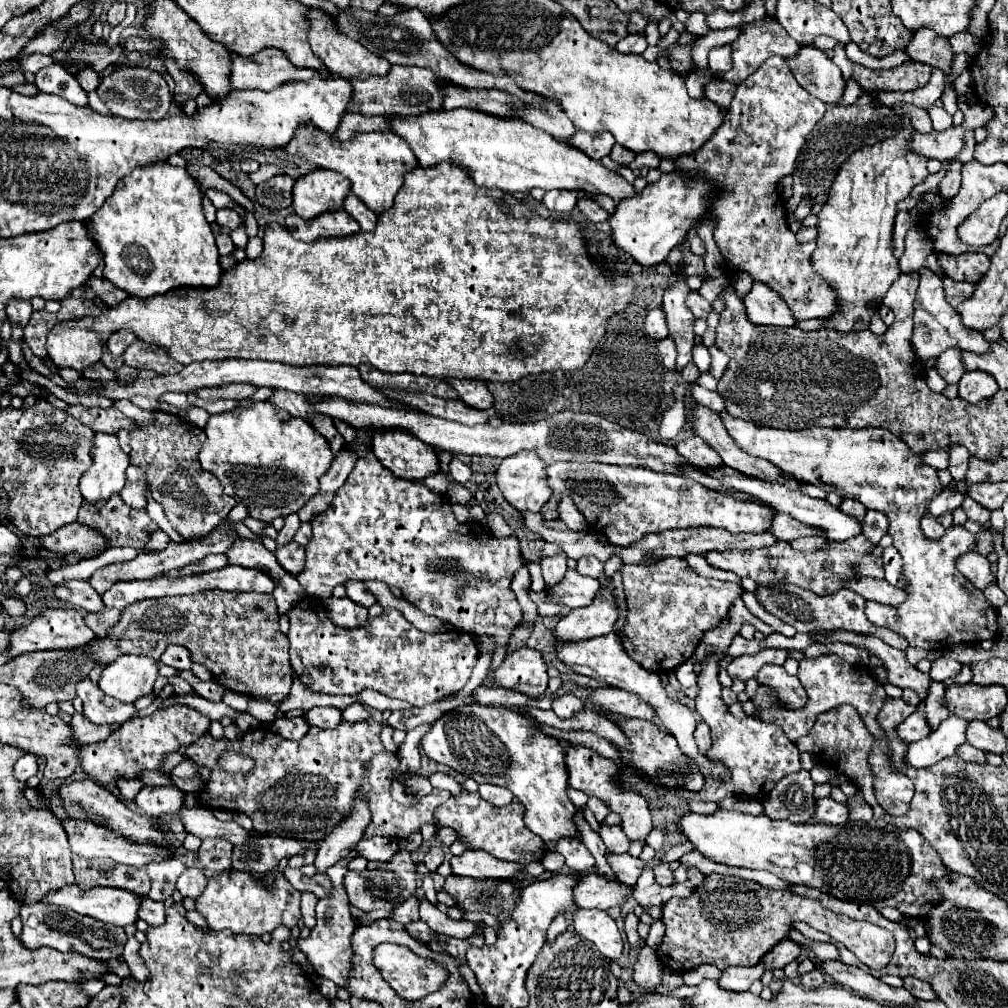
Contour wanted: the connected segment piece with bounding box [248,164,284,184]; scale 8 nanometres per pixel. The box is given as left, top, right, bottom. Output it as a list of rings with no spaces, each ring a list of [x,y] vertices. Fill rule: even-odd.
[[[272,164],[260,165],[258,170],[248,175],[254,184],[262,183],[276,175],[282,175],[284,171]]]

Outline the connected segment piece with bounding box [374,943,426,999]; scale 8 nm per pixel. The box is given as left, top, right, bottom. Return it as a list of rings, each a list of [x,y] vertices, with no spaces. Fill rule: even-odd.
[[[392,943],[378,945],[378,951],[374,951],[374,965],[382,971],[382,977],[392,985],[396,993],[404,999],[422,999],[426,993],[420,993],[418,983],[418,965],[412,963],[410,951],[406,951],[406,957],[402,957],[400,947]],[[404,959],[404,961],[402,961]]]

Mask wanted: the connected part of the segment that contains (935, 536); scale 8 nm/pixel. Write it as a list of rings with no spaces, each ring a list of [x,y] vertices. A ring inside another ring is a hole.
[[[924,513],[922,516],[921,529],[926,537],[928,537],[928,539],[932,539],[932,541],[938,541],[938,539],[946,533],[946,529],[944,529],[936,519],[928,517],[928,513]]]

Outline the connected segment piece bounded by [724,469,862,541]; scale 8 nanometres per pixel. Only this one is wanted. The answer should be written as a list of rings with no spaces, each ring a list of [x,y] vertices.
[[[732,469],[732,471],[728,471],[728,473],[730,473],[730,475],[724,477],[724,485],[726,485],[726,487],[738,489],[738,491],[744,491],[744,493],[750,493],[750,495],[754,495],[756,499],[762,499],[764,503],[768,503],[772,509],[782,511],[782,513],[788,513],[788,515],[792,515],[794,519],[798,519],[800,523],[806,523],[806,525],[810,525],[810,527],[822,529],[830,541],[848,541],[848,539],[852,539],[852,537],[862,535],[862,523],[860,523],[856,517],[844,513],[840,507],[834,507],[834,505],[830,505],[830,503],[824,501],[824,499],[812,499],[812,497],[800,493],[798,489],[790,489],[788,483],[764,481],[764,479],[758,479],[758,477],[752,477],[752,475],[744,475],[744,473],[736,471],[736,469]]]

